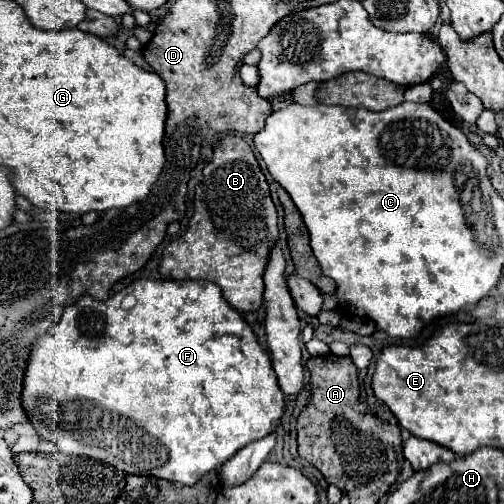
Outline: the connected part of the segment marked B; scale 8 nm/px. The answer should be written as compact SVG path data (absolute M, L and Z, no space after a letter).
M228 134L214 148L214 156L204 168L204 180L196 186L194 214L186 234L164 248L158 270L164 278L214 282L222 288L222 296L232 308L254 312L262 306L262 272L268 250L276 240L276 206L270 198L268 182L250 144Z

